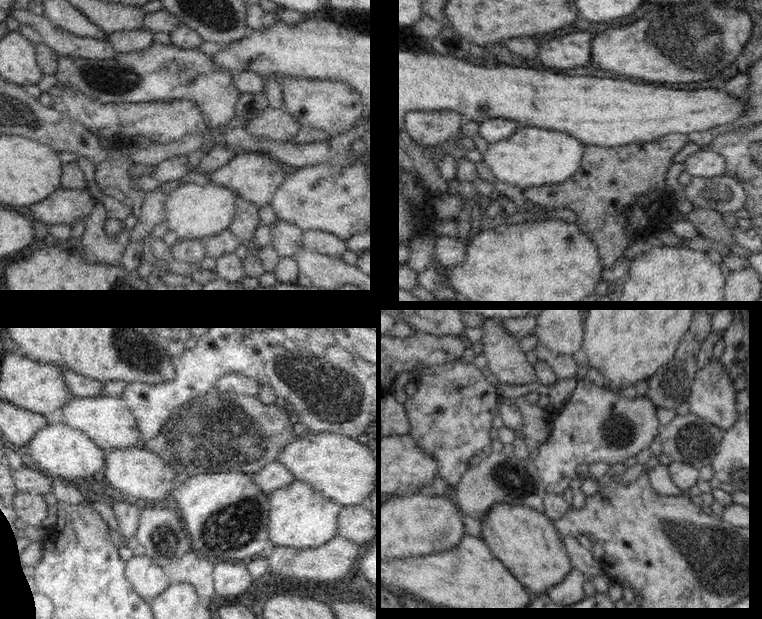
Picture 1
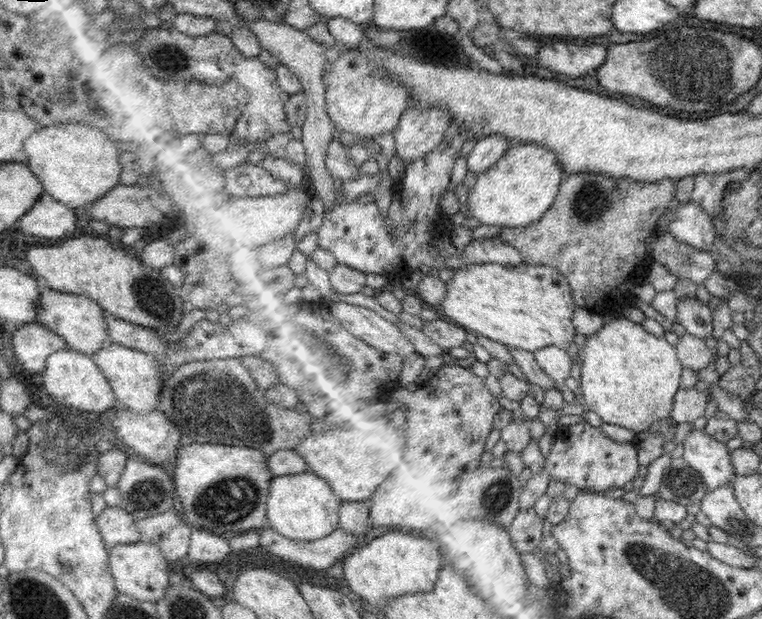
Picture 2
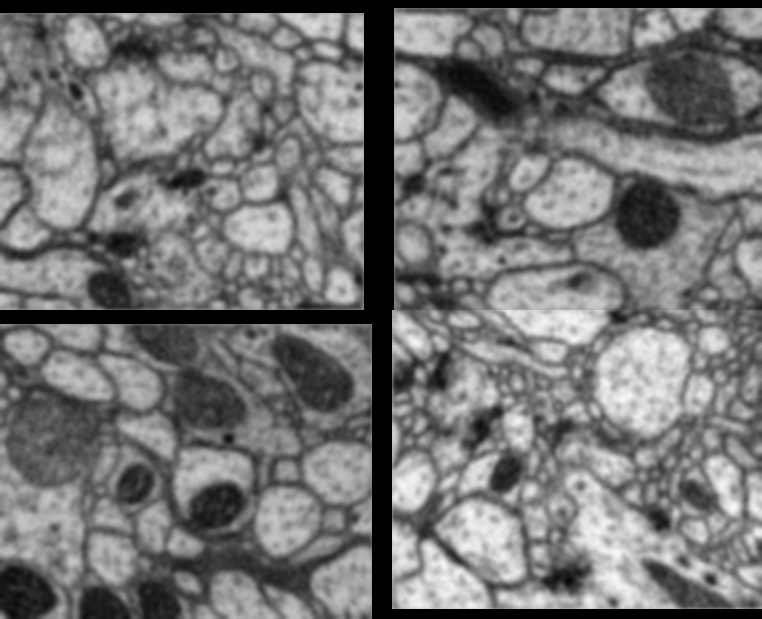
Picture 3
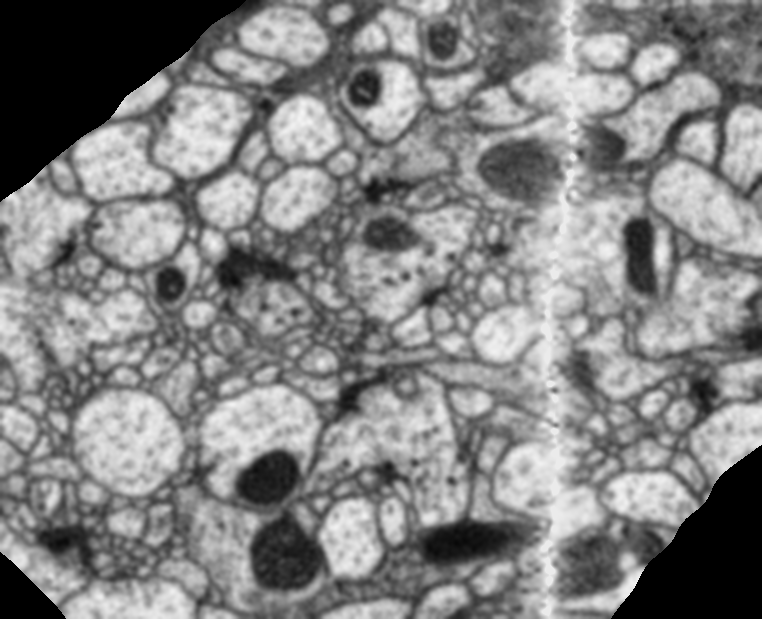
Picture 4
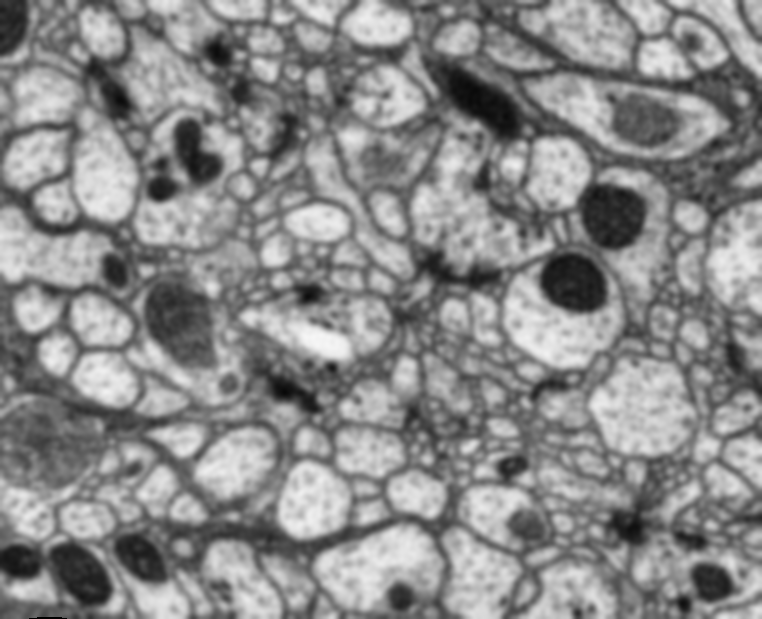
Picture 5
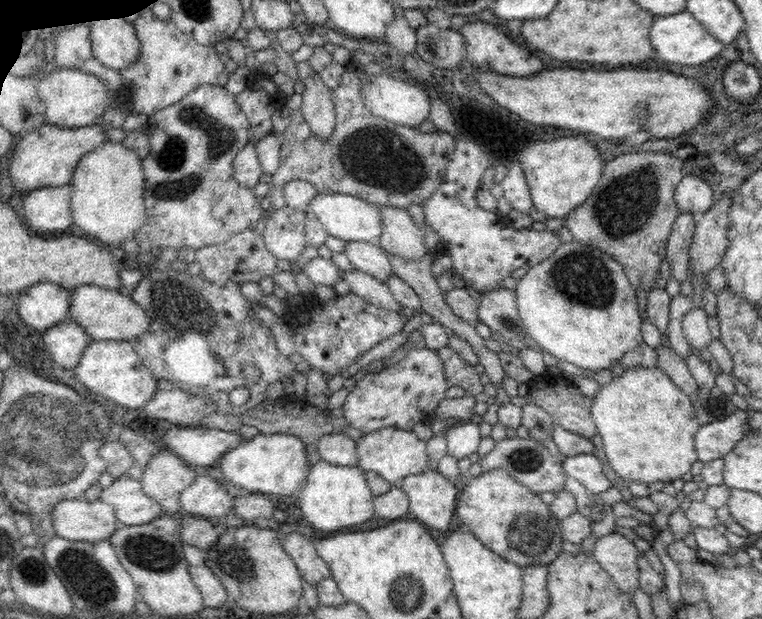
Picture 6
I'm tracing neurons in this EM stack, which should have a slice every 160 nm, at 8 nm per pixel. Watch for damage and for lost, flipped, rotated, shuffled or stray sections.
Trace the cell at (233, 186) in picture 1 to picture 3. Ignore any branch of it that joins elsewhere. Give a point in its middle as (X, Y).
(224, 195)

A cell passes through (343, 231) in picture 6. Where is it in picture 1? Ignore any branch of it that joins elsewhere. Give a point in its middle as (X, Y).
(191, 211)

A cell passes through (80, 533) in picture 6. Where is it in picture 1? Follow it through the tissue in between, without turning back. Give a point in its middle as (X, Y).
(177, 608)

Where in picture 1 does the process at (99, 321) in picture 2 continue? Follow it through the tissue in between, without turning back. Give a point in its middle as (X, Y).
(39, 388)

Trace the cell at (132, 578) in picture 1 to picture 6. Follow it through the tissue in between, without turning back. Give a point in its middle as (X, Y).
(134, 509)

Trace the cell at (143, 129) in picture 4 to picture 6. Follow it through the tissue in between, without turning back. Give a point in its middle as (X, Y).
(488, 589)

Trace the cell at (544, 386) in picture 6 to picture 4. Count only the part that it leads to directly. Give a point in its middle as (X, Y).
(176, 386)

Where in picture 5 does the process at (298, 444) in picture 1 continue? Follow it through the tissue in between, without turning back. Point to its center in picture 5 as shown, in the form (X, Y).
(373, 452)

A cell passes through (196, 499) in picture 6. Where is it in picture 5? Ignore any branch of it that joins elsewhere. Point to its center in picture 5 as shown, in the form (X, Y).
(186, 510)

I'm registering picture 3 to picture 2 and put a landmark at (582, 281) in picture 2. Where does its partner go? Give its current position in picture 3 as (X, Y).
(621, 291)

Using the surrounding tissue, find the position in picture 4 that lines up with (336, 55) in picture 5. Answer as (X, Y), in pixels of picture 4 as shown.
(602, 464)

